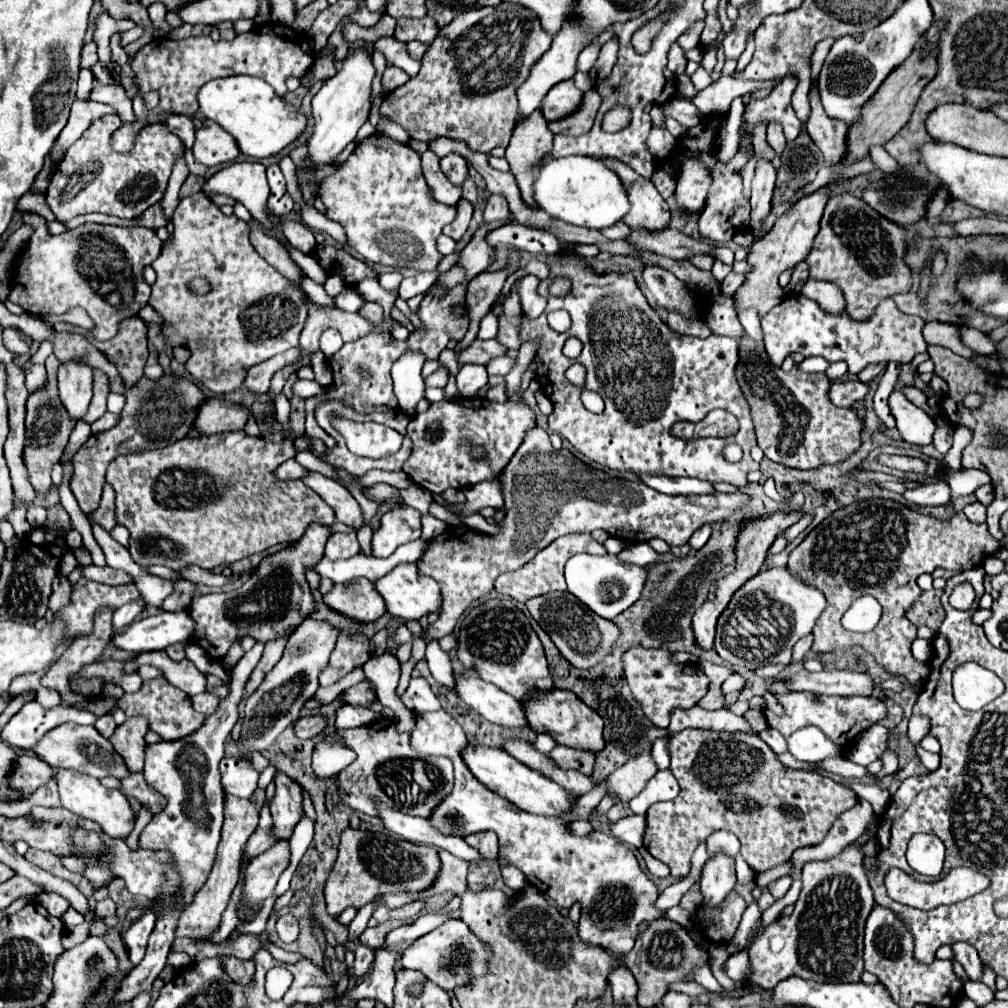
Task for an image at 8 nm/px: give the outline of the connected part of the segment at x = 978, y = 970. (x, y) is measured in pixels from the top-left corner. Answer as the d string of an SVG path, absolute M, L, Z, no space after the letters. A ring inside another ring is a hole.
M964 942L952 944L952 952L954 952L954 960L964 966L968 978L978 980L982 974L982 962L980 962L978 952L970 944L964 944Z

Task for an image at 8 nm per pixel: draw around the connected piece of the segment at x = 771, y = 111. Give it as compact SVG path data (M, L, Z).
M788 76L764 100L750 100L750 104L744 112L748 128L752 128L756 122L768 124L768 122L776 120L784 126L786 140L794 140L802 132L800 120L796 120L794 108L790 106L790 98L792 98L796 84L798 84L798 78Z

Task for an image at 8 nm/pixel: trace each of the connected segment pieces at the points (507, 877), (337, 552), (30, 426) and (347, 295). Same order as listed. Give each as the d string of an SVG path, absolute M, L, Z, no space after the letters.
M502 864L500 872L502 872L502 878L504 878L504 884L508 888L512 888L512 890L518 890L518 884L526 884L524 874L516 866L512 866L512 864Z
M346 532L346 534L332 534L326 542L326 558L338 560L338 558L352 558L360 552L356 532Z
M52 354L46 360L46 386L38 388L36 392L32 392L28 396L26 402L26 444L24 444L24 464L28 468L28 480L34 486L34 490L38 492L48 492L48 484L52 484L50 476L48 476L48 468L52 468L52 464L60 458L60 454L64 452L64 446L68 442L68 436L76 424L76 420L72 420L66 412L66 408L62 406L60 398L58 398L58 388L56 388L56 368L60 366L58 358Z
M344 288L338 296L334 296L334 302L340 310L350 310L350 312L358 312L364 304L364 300L360 300L360 294L350 288Z

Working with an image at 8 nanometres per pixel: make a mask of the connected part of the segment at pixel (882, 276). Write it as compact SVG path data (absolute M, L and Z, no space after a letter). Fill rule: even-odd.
M848 192L830 196L824 216L820 220L820 232L814 238L814 248L806 262L810 264L810 276L816 280L828 280L840 286L848 314L856 320L866 320L880 300L894 294L910 292L912 272L904 264L906 230L882 220L882 216Z

